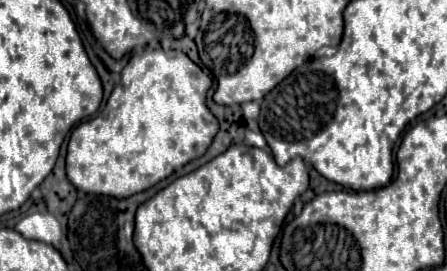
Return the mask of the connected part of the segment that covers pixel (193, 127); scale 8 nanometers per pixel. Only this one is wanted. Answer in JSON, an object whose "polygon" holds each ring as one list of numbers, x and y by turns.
{"polygon":[[156,49,132,55,128,65,122,69,122,81,114,87,106,107,90,121,80,123,70,135,66,155,66,173,70,183,86,193,124,199,156,185,172,175,176,167,204,155,218,131,218,121,206,107,206,91,210,85,212,79,182,51]]}

